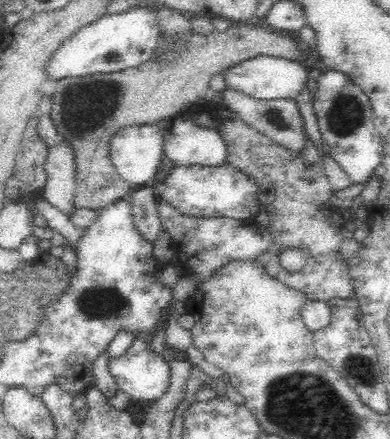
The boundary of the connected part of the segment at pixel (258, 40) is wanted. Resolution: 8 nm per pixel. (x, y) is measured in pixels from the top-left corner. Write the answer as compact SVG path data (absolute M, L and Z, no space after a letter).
M252 18L245 21L230 21L229 26L224 32L211 30L209 34L193 32L191 27L183 34L162 34L157 40L153 54L149 60L116 73L98 74L79 78L64 78L61 82L57 81L55 92L52 95L52 116L53 122L57 127L59 138L70 140L75 147L75 167L76 167L76 188L74 201L76 208L100 209L110 205L116 200L127 200L129 190L133 186L123 181L119 177L114 165L108 158L107 142L111 134L117 128L123 126L133 126L135 124L154 124L161 118L169 118L171 114L179 112L187 104L198 102L200 97L211 94L208 88L208 81L219 70L225 66L231 66L235 62L241 62L248 58L255 58L261 55L275 55L279 58L287 58L293 62L305 65L305 62L313 60L318 50L316 46L308 45L299 40L296 33L279 31L268 26L264 20Z

